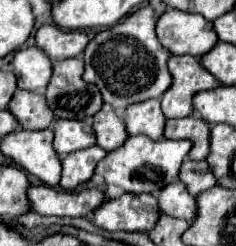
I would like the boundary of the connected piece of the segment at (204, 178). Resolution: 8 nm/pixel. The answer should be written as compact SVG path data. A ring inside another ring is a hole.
M192 159L184 161L180 169L180 181L184 181L188 185L188 191L196 197L206 189L212 189L218 185L208 161L192 161Z

